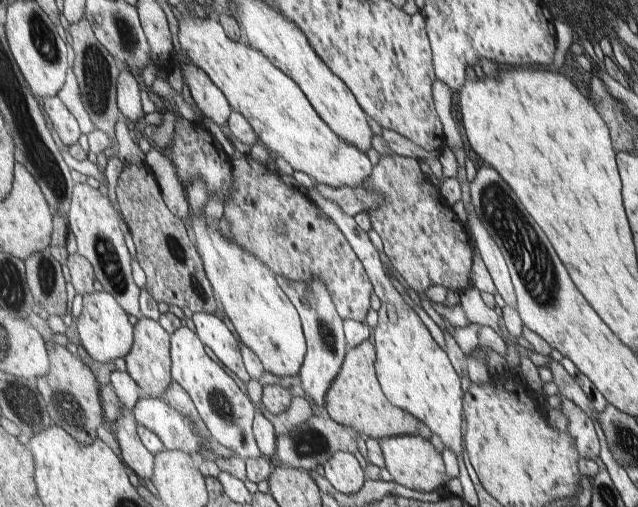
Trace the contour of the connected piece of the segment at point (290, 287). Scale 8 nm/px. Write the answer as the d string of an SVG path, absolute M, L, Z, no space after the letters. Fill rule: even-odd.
M280 276L277 280L280 283L280 287L283 287L284 292L287 293L290 300L295 304L296 309L298 309L305 336L307 337L307 355L299 374L301 386L304 389L304 393L314 403L318 403L320 407L325 407L326 395L332 388L340 369L342 369L342 363L346 359L348 346L344 333L345 321L340 317L338 309L334 305L334 299L332 299L332 293L328 291L328 285L322 283L320 279L318 281L302 281L300 283Z

